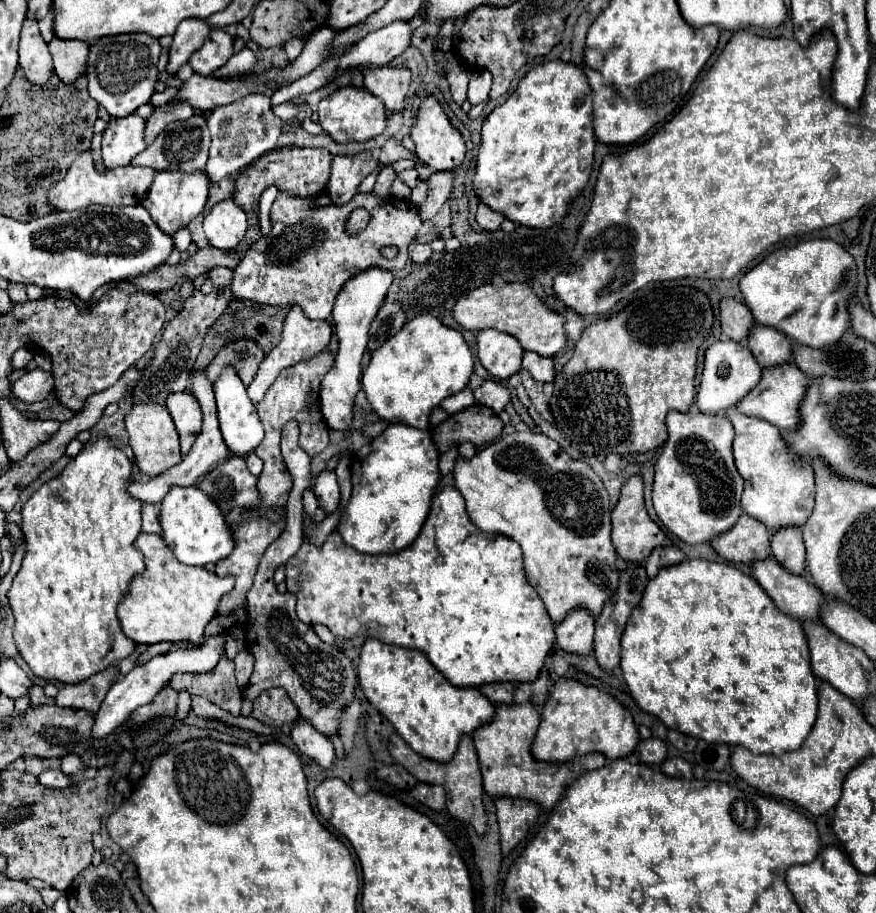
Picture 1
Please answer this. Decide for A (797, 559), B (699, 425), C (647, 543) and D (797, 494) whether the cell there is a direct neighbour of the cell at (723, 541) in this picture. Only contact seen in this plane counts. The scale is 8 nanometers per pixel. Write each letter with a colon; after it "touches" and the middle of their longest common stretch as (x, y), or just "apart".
A: touches (770, 544)
B: touches (727, 530)
C: apart
D: touches (758, 520)

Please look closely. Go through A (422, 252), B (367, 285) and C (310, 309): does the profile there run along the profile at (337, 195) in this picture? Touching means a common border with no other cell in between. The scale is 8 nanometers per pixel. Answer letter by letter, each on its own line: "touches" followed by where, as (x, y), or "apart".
A: apart
B: apart
C: touches (347, 202)

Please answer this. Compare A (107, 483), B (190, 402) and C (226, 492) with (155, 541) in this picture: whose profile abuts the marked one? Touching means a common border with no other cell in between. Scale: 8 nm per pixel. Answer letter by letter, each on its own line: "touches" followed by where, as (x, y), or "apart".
A: touches (129, 591)
B: apart
C: apart

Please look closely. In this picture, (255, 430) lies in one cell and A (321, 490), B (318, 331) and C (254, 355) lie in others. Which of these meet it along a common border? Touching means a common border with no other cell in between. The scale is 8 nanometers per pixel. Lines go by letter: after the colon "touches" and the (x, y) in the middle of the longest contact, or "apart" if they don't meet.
A: apart
B: touches (249, 398)
C: touches (235, 371)

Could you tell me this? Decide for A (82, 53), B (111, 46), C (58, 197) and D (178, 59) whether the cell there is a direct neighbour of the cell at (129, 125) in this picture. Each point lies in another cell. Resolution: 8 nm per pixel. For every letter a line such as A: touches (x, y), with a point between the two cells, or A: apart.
A: apart
B: touches (125, 116)
C: touches (118, 167)
D: apart

